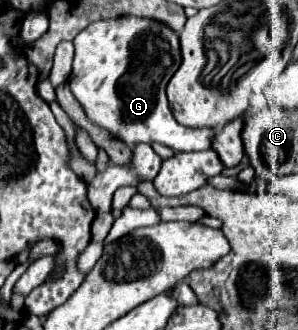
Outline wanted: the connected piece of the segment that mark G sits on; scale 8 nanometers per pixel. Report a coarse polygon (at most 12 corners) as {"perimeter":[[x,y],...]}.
{"perimeter":[[120,16],[73,40],[68,84],[114,138],[210,148],[178,124],[166,84],[180,36]]}

